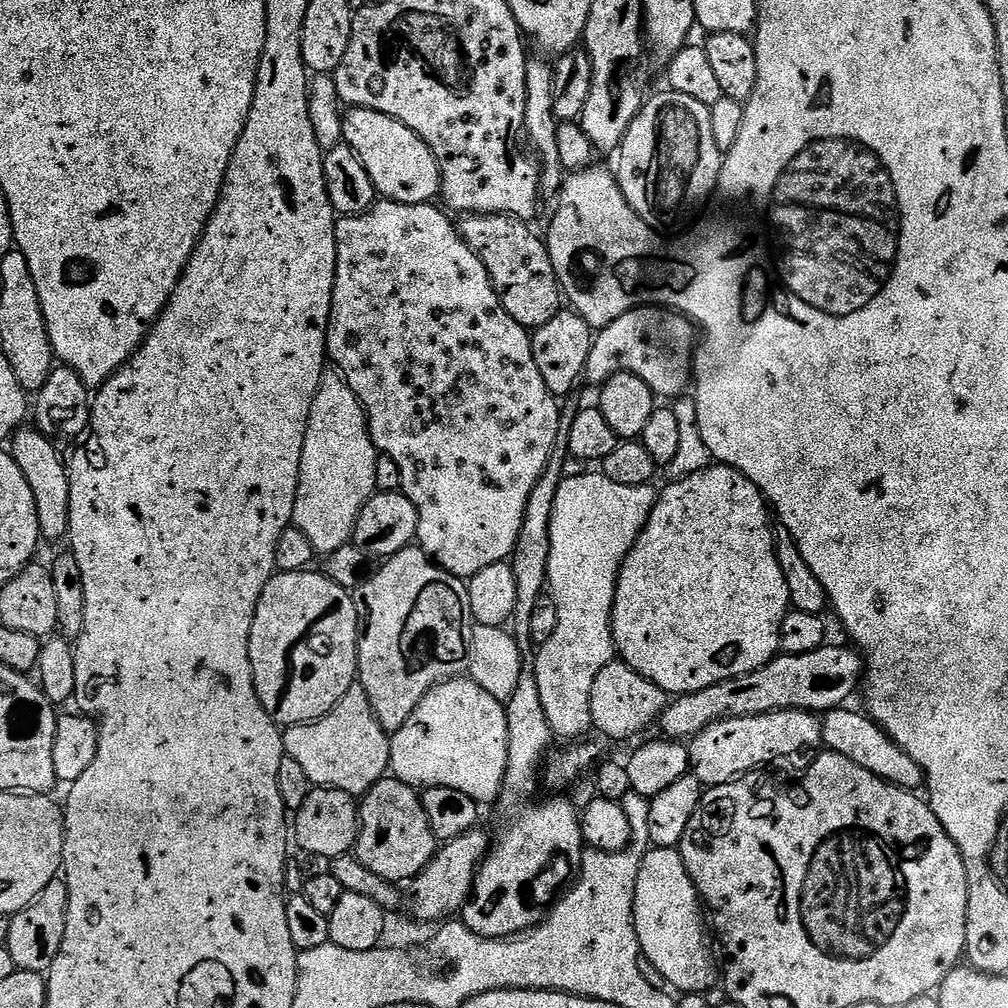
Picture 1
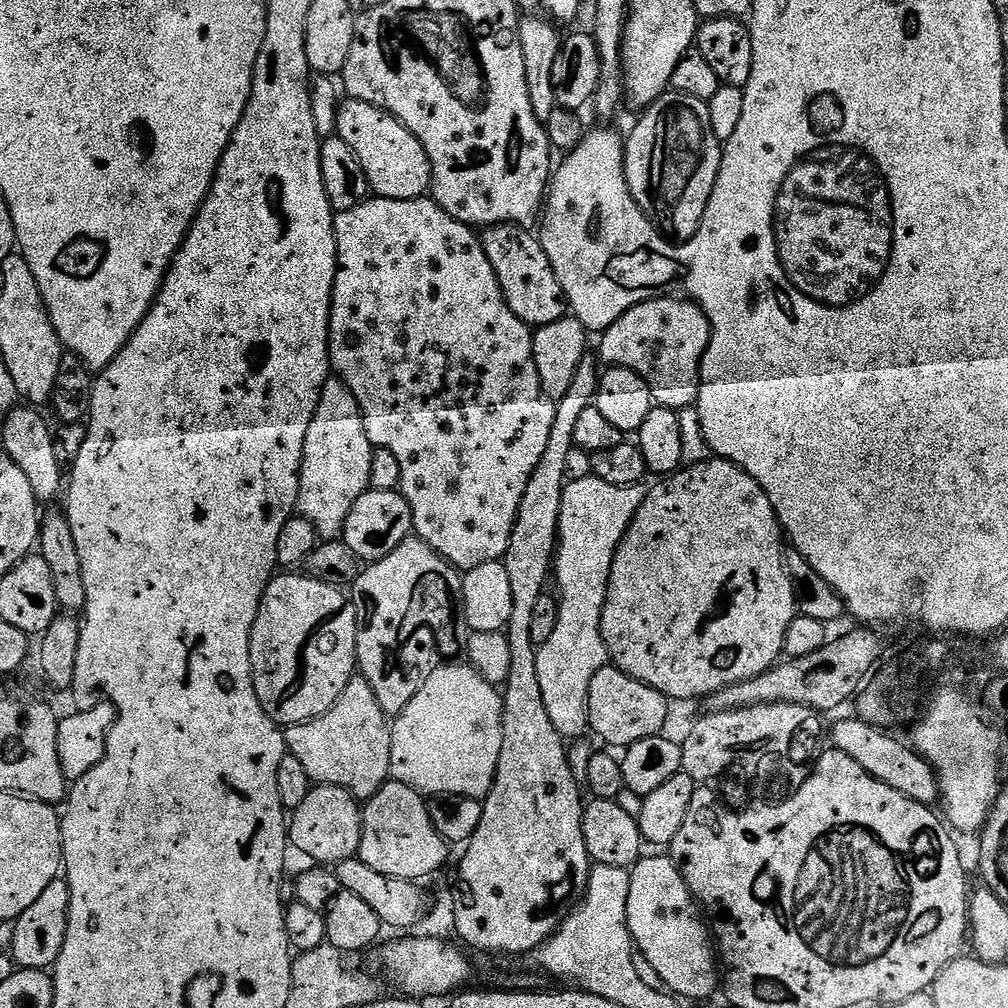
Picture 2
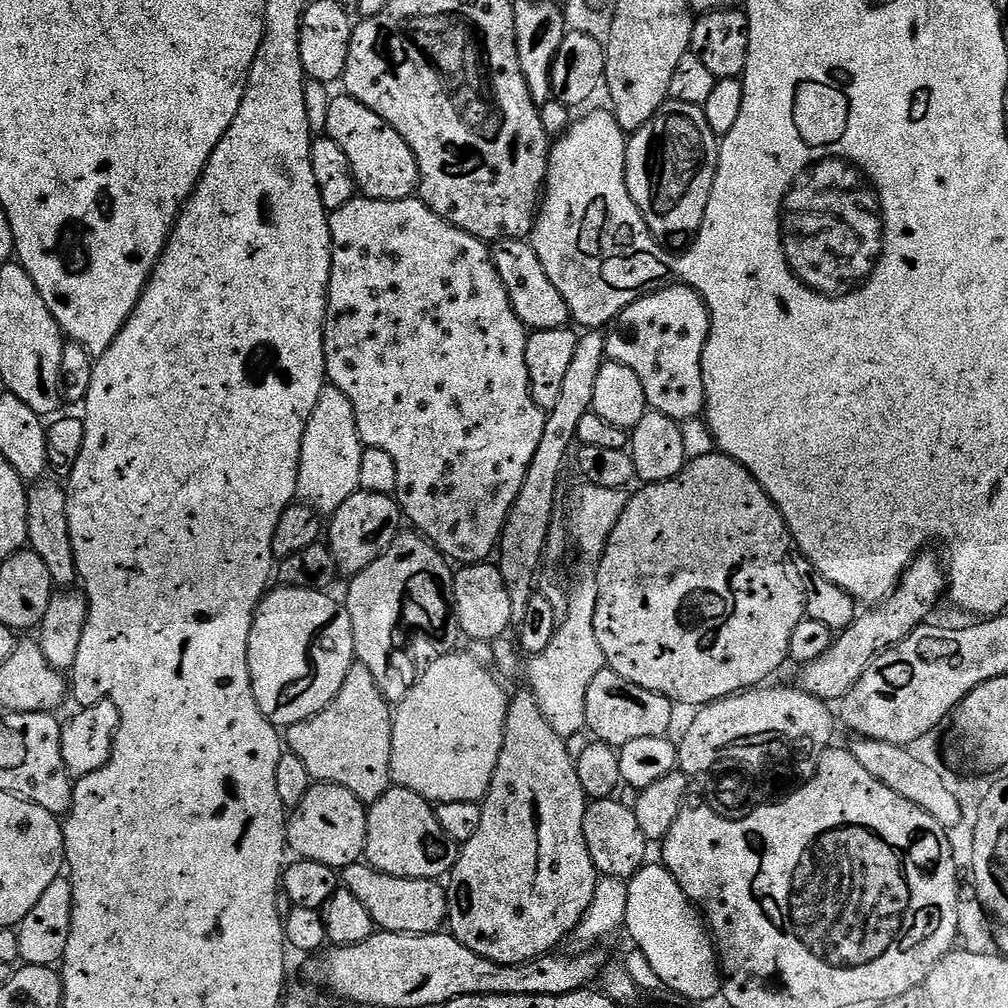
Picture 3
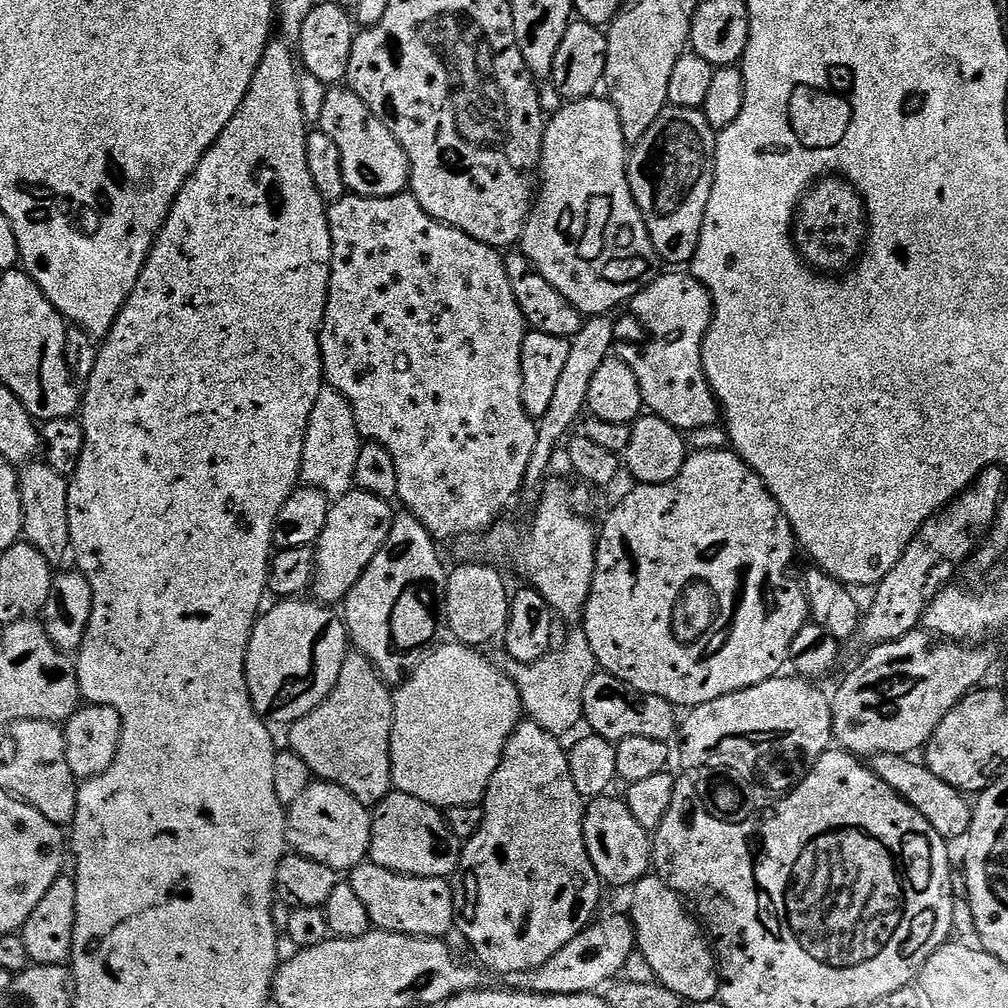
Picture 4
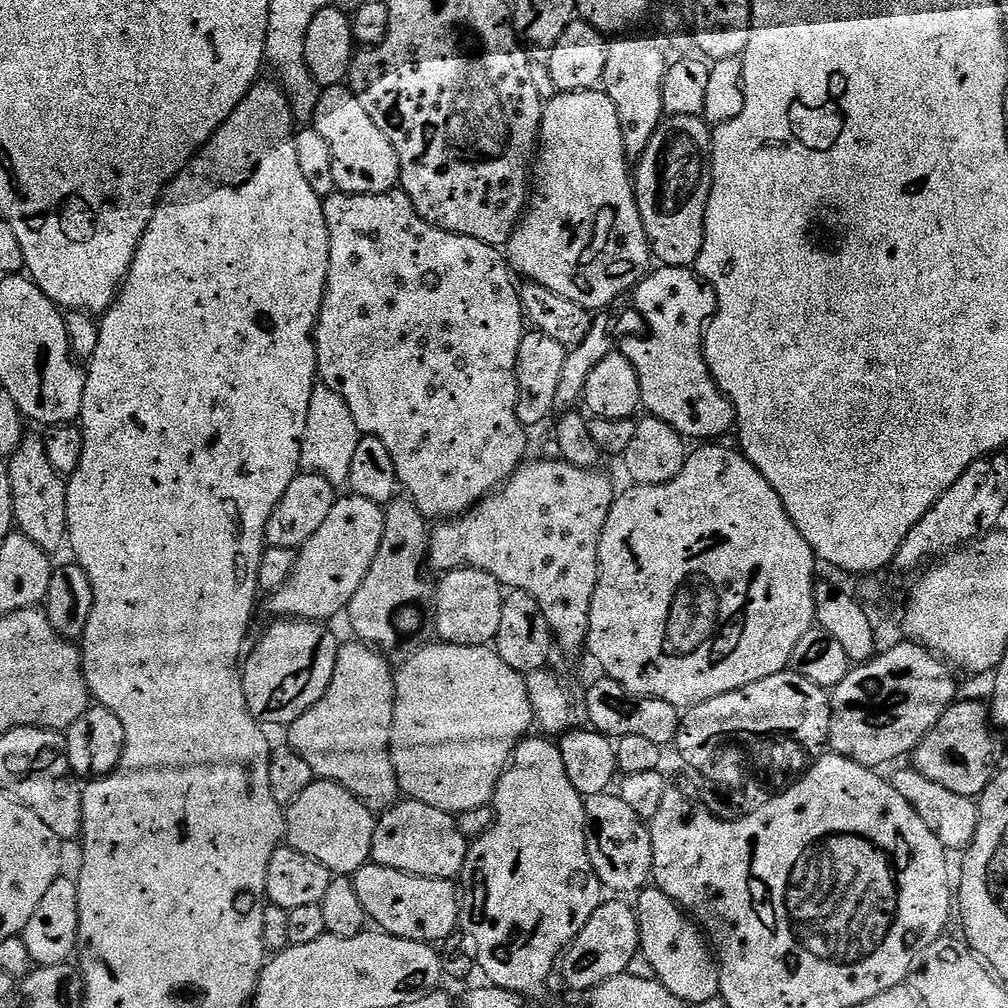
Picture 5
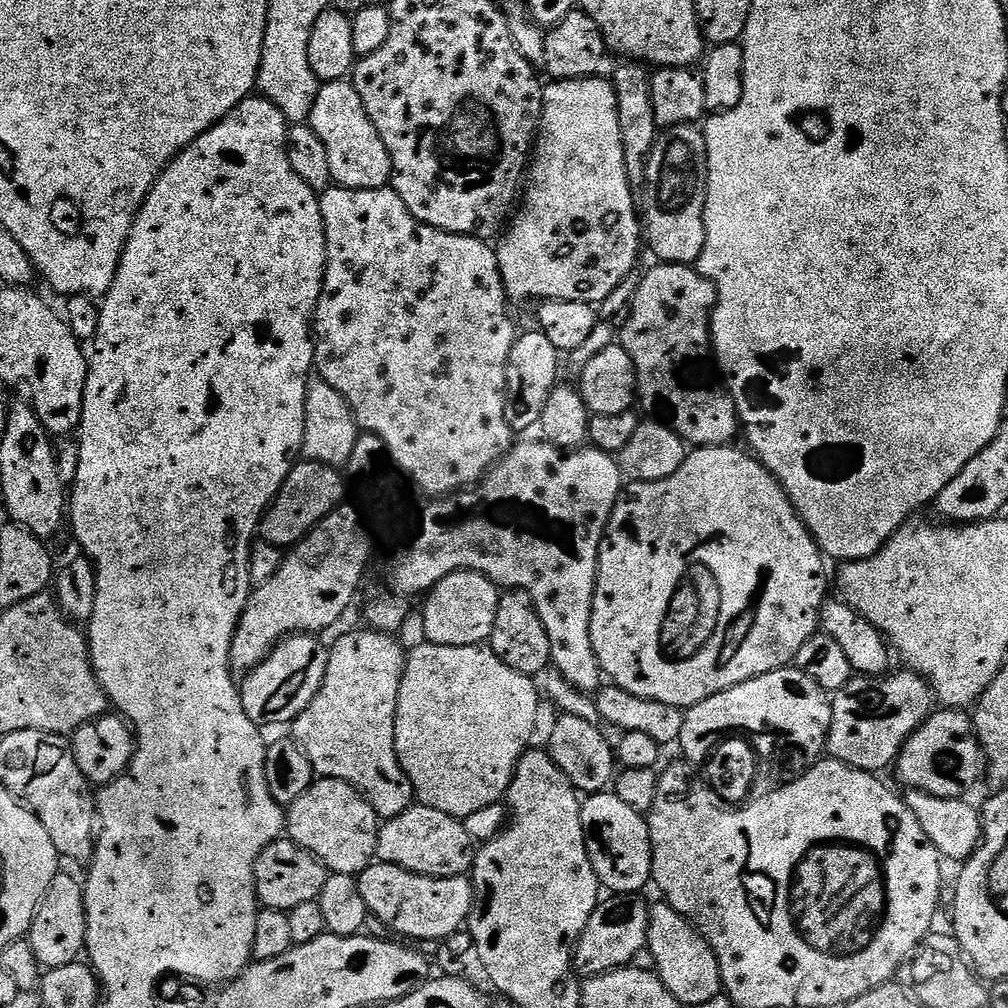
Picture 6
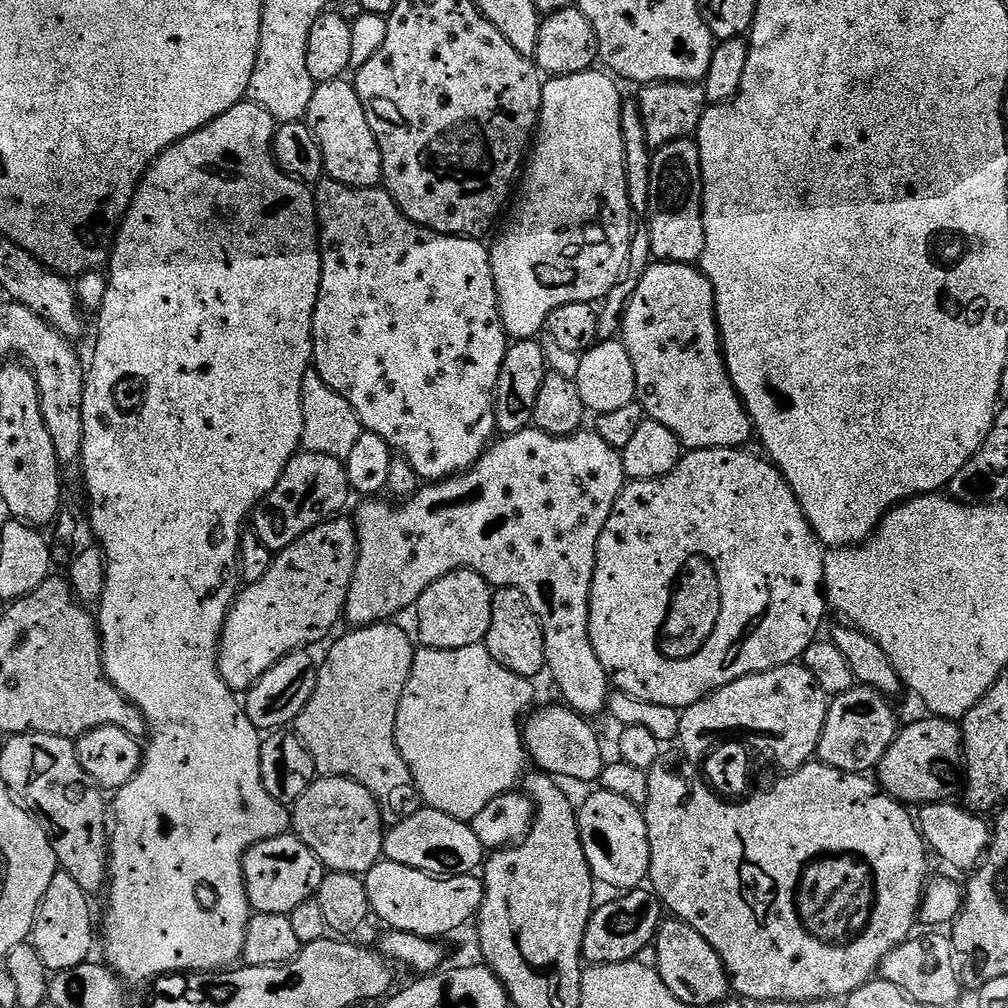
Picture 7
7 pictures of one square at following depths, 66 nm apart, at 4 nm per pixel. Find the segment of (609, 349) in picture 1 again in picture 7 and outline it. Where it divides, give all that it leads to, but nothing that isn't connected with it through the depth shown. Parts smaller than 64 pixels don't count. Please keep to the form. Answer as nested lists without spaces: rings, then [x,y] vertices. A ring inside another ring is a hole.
[[[652,262],[652,265],[640,276],[636,289],[632,292],[628,304],[623,309],[622,339],[626,350],[630,354],[630,362],[634,362],[634,374],[636,375],[636,400],[644,408],[645,417],[673,432],[685,449],[695,450],[698,448],[739,448],[743,449],[748,439],[753,439],[754,429],[752,420],[748,417],[748,411],[740,401],[736,393],[736,387],[732,385],[732,379],[724,365],[724,354],[720,347],[720,327],[716,325],[716,295],[711,282],[704,277],[699,267],[690,264],[669,264],[667,262]]]

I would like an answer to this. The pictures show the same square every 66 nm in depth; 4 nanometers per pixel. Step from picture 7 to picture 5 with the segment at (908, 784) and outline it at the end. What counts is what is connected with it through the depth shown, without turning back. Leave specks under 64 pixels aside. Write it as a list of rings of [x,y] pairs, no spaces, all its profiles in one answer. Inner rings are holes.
[[[957,699],[950,705],[946,714],[924,736],[914,753],[914,766],[930,782],[938,782],[938,786],[946,786],[946,790],[954,790],[954,794],[978,798],[988,789],[996,764],[996,740],[990,719],[990,712],[976,700]]]

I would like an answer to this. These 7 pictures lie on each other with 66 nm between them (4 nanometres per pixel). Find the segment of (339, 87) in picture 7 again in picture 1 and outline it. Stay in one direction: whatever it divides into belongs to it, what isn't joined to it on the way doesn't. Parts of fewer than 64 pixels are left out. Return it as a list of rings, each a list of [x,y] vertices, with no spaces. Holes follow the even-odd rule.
[[[349,107],[343,113],[343,117],[343,143],[354,150],[354,154],[362,162],[373,188],[383,199],[392,200],[395,204],[427,204],[440,196],[440,164],[426,144],[406,125],[378,110],[369,108]]]

